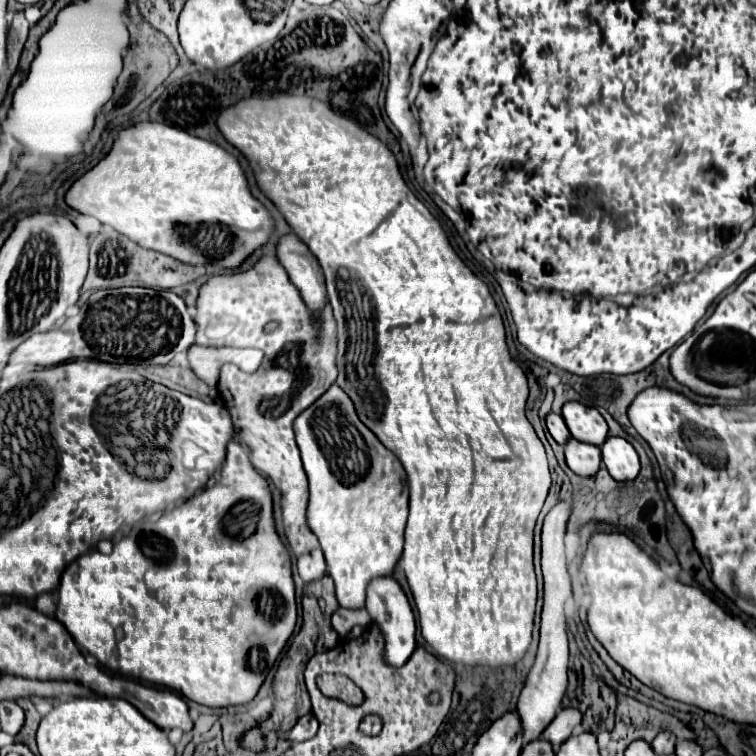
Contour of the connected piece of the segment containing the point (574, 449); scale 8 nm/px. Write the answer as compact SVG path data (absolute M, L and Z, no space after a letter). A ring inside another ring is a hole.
M570 437L564 445L564 455L568 467L580 477L592 477L600 469L600 449Z

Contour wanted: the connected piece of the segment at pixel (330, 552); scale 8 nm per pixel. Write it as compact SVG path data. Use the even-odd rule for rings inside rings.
M332 385L308 411L302 411L294 423L296 443L302 455L304 471L310 483L310 497L306 507L308 529L318 537L324 553L328 575L334 579L340 607L364 609L366 587L376 577L390 577L398 559L402 557L404 523L408 515L408 485L400 461L356 419L352 401L340 387Z

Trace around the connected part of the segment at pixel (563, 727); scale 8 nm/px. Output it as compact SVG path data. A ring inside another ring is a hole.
M562 709L562 711L558 711L558 715L554 717L554 721L544 729L542 737L552 743L554 751L558 751L560 745L572 735L572 729L574 729L580 721L582 721L580 711L576 711L576 709Z

